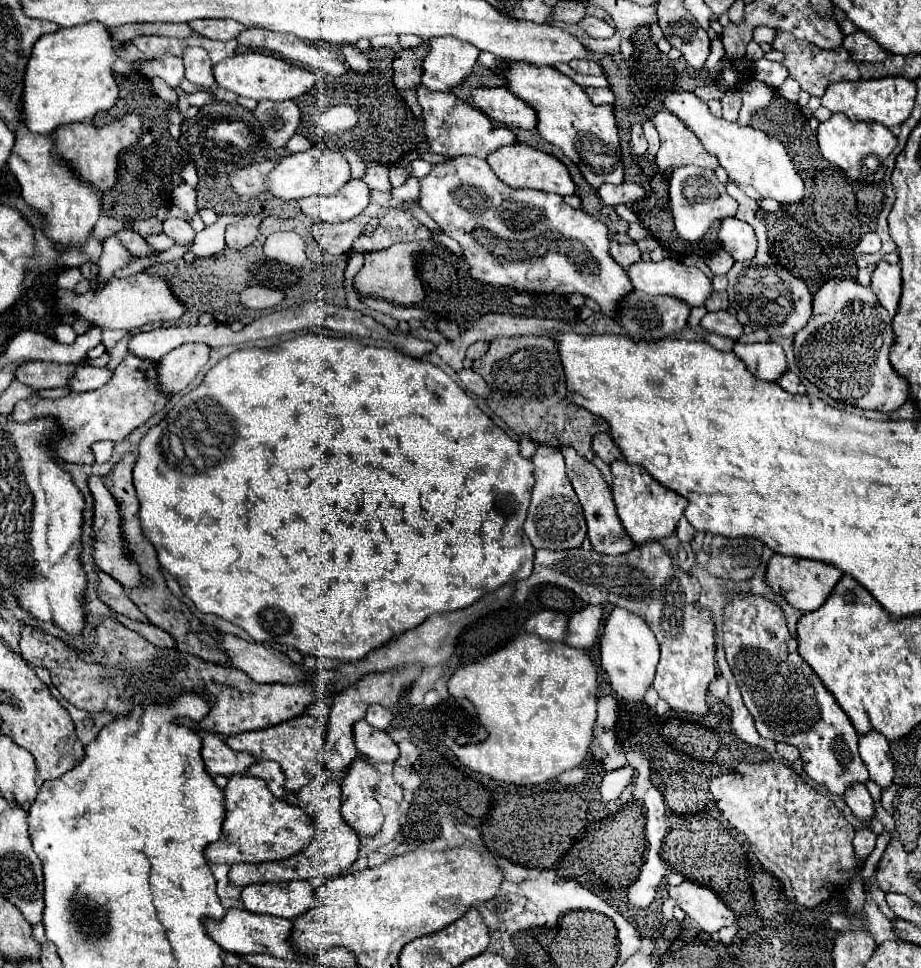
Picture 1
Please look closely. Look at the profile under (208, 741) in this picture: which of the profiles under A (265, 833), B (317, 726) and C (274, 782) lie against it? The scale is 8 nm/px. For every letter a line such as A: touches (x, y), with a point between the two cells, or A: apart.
A: touches (237, 774)
B: touches (240, 750)
C: touches (250, 766)

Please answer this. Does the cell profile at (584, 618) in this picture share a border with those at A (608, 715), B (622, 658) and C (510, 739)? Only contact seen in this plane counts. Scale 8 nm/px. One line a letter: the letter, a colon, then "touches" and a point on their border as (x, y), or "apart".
A: apart
B: touches (602, 631)
C: touches (574, 647)

